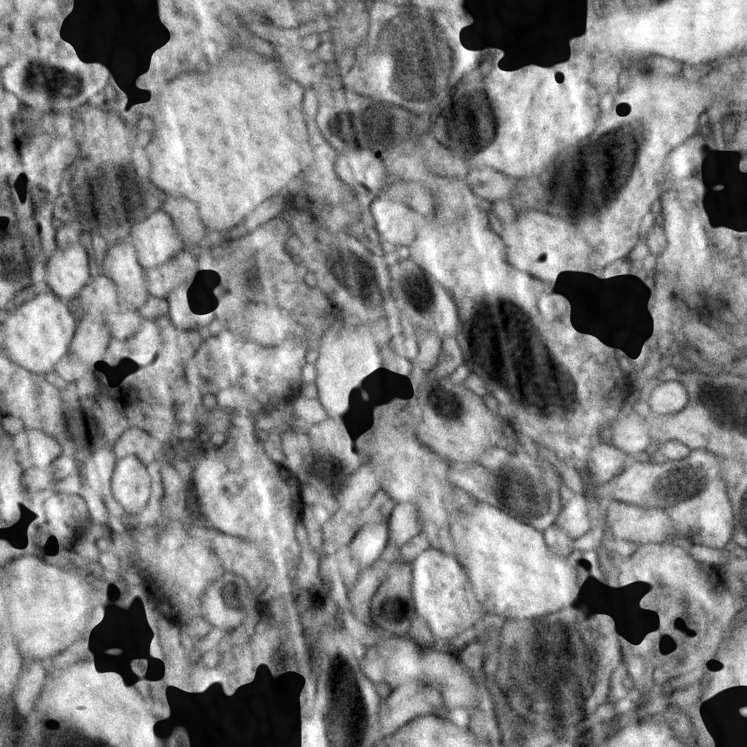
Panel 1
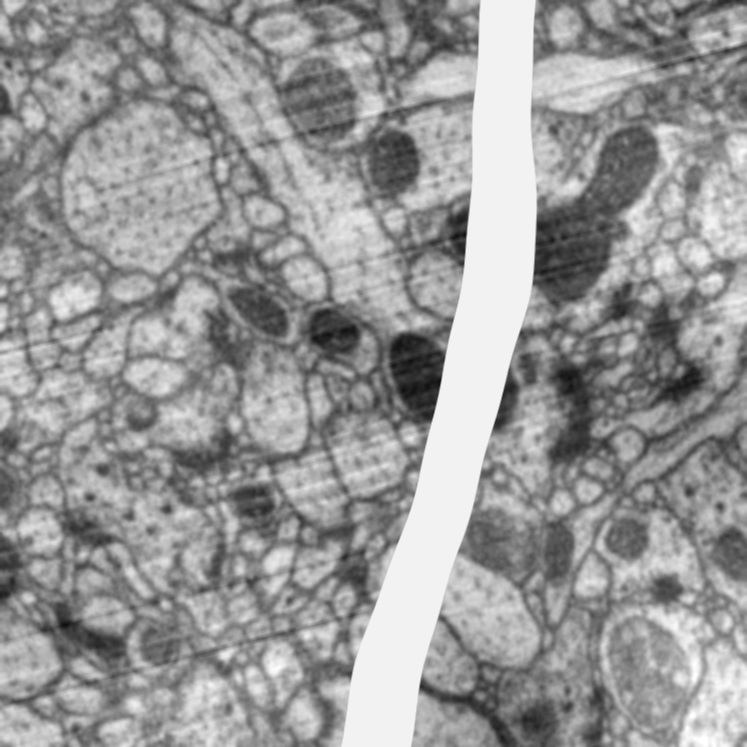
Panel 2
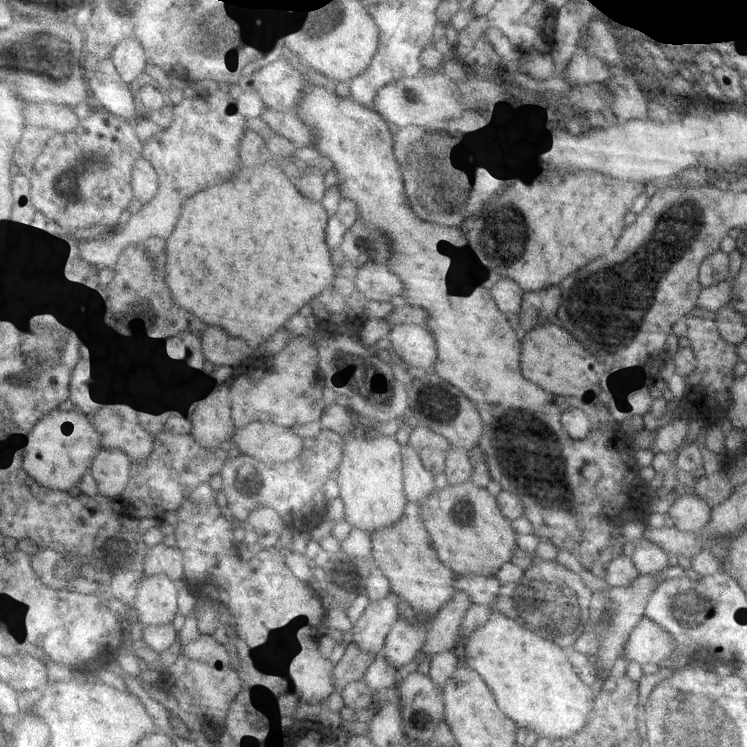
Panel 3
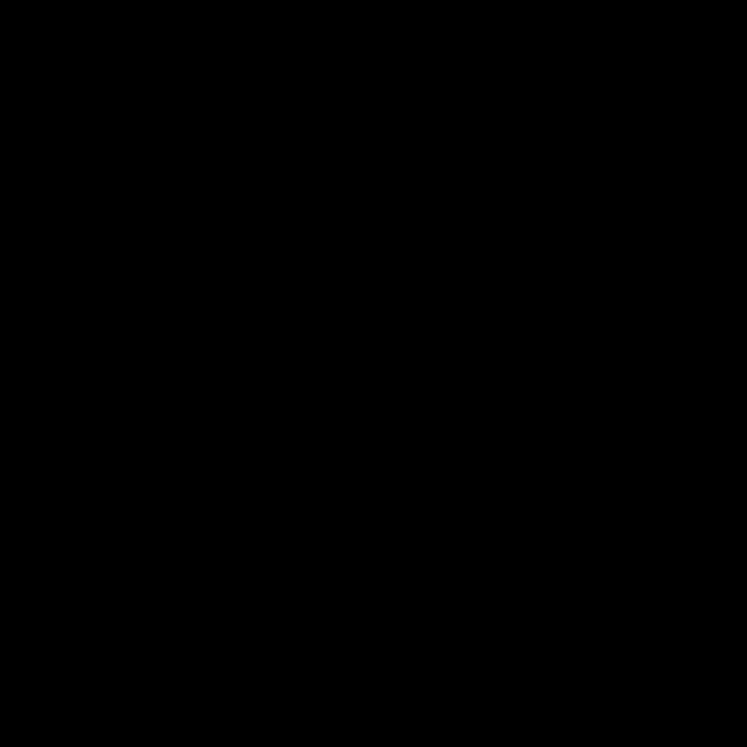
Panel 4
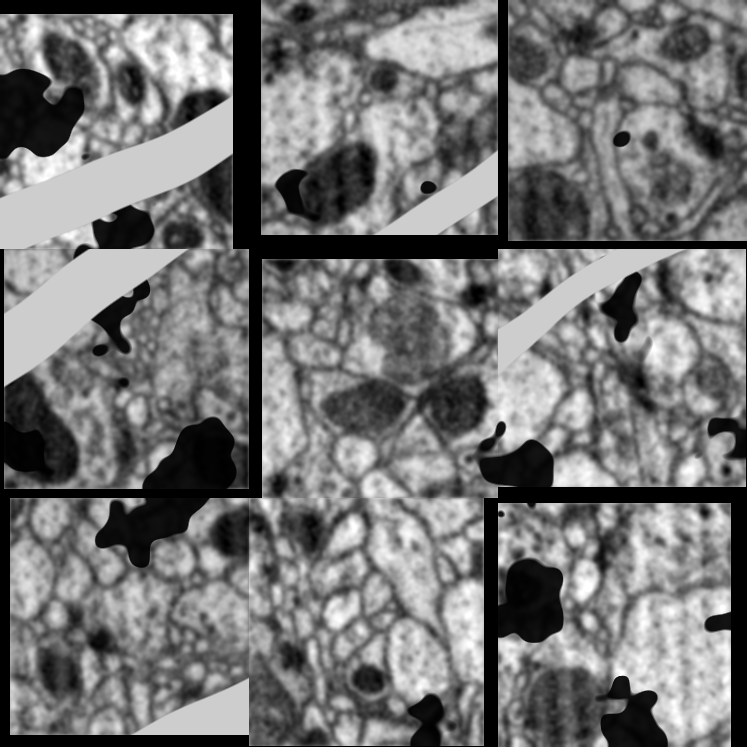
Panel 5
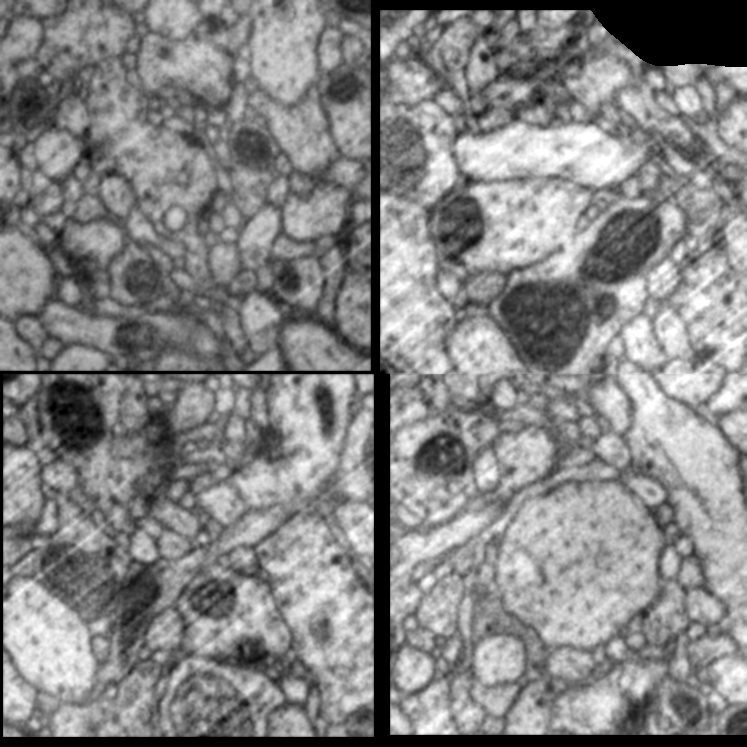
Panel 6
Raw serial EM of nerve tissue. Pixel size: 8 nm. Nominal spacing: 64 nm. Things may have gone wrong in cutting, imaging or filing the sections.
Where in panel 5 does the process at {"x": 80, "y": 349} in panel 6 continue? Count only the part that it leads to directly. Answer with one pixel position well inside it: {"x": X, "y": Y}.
{"x": 686, "y": 473}

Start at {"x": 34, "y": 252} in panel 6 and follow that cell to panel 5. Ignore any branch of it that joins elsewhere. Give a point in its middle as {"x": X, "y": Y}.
{"x": 501, "y": 389}

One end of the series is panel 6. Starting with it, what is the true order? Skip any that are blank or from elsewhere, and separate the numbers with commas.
6, 2, 3, 1, 5

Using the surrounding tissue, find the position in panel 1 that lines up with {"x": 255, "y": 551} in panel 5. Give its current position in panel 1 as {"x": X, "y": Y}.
{"x": 282, "y": 499}

